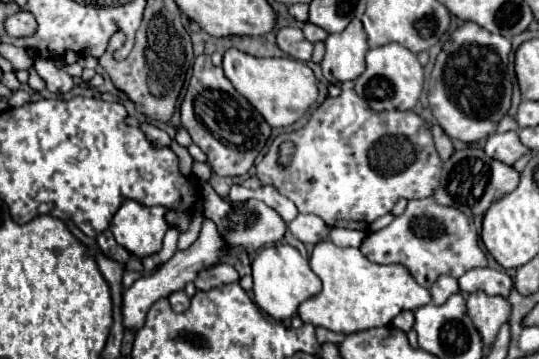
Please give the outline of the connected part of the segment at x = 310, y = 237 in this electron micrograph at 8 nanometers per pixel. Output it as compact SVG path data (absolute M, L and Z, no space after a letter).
M299 214L289 224L289 230L303 244L317 244L329 236L329 226L325 226L325 222L313 214Z

